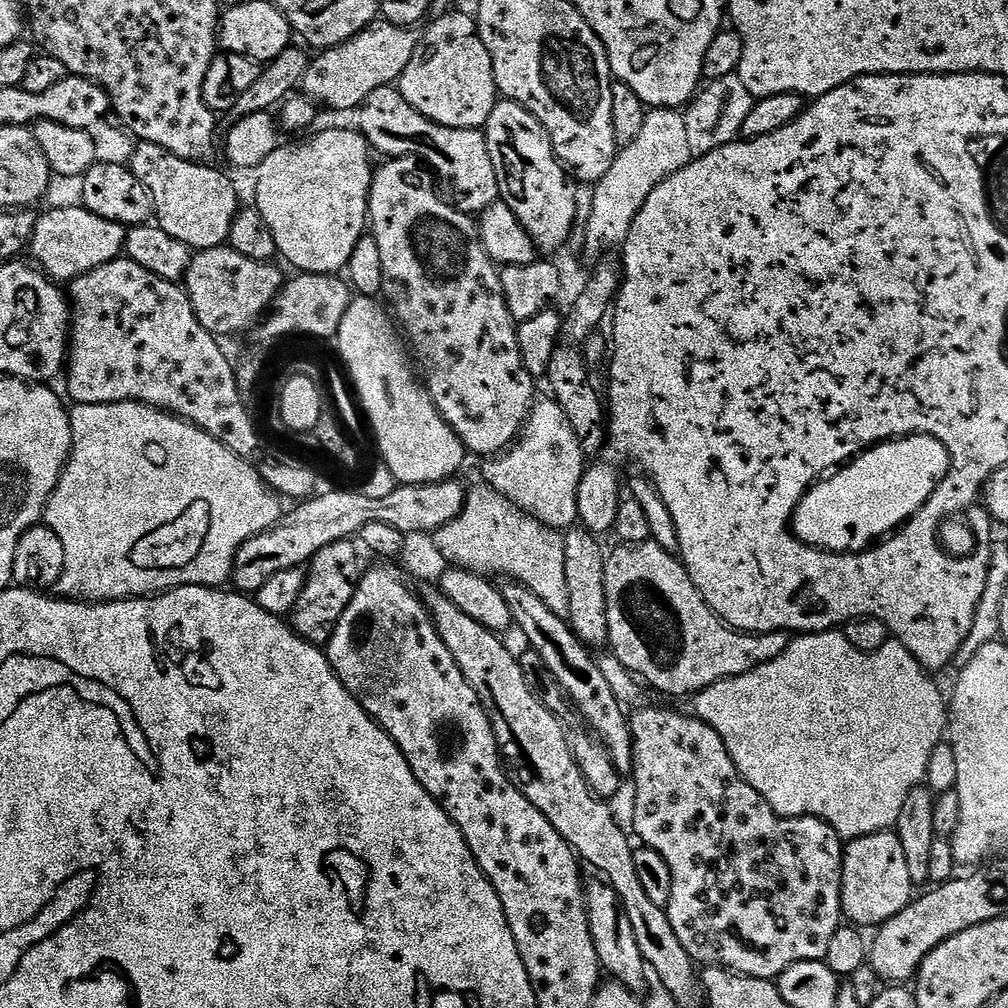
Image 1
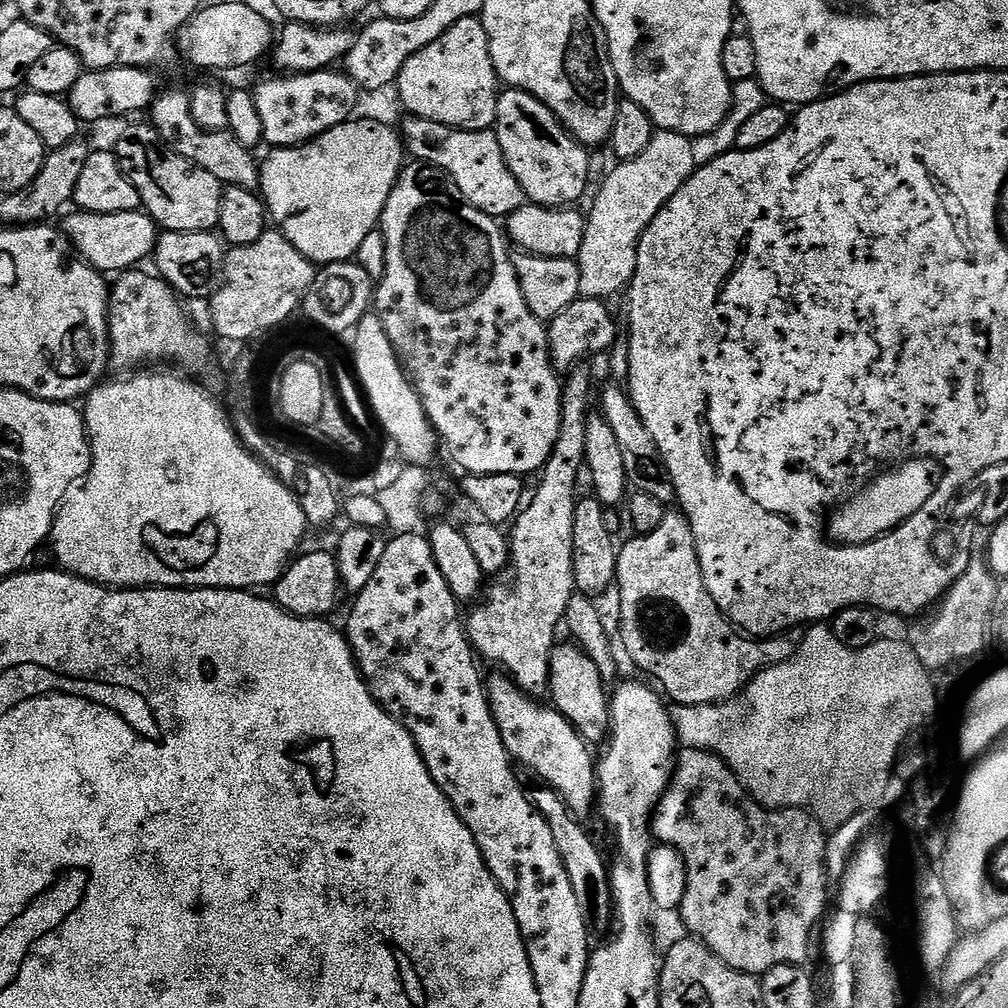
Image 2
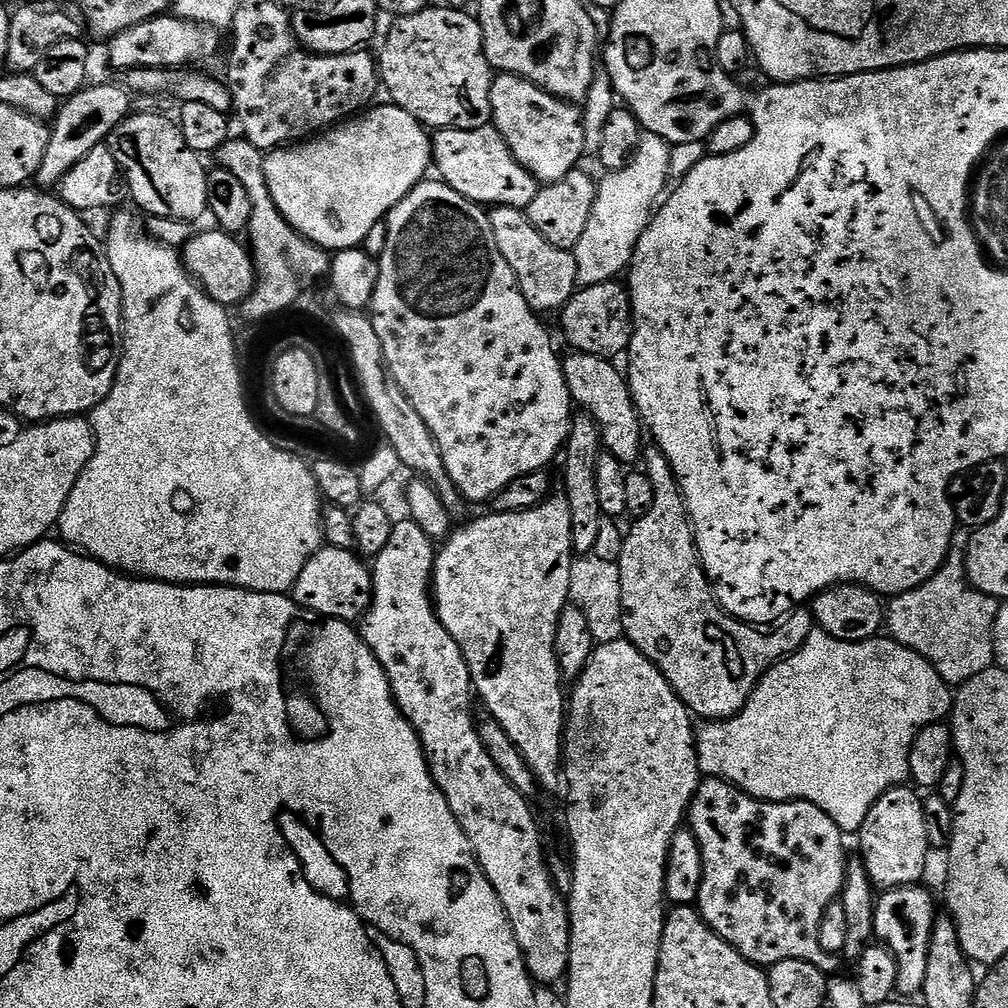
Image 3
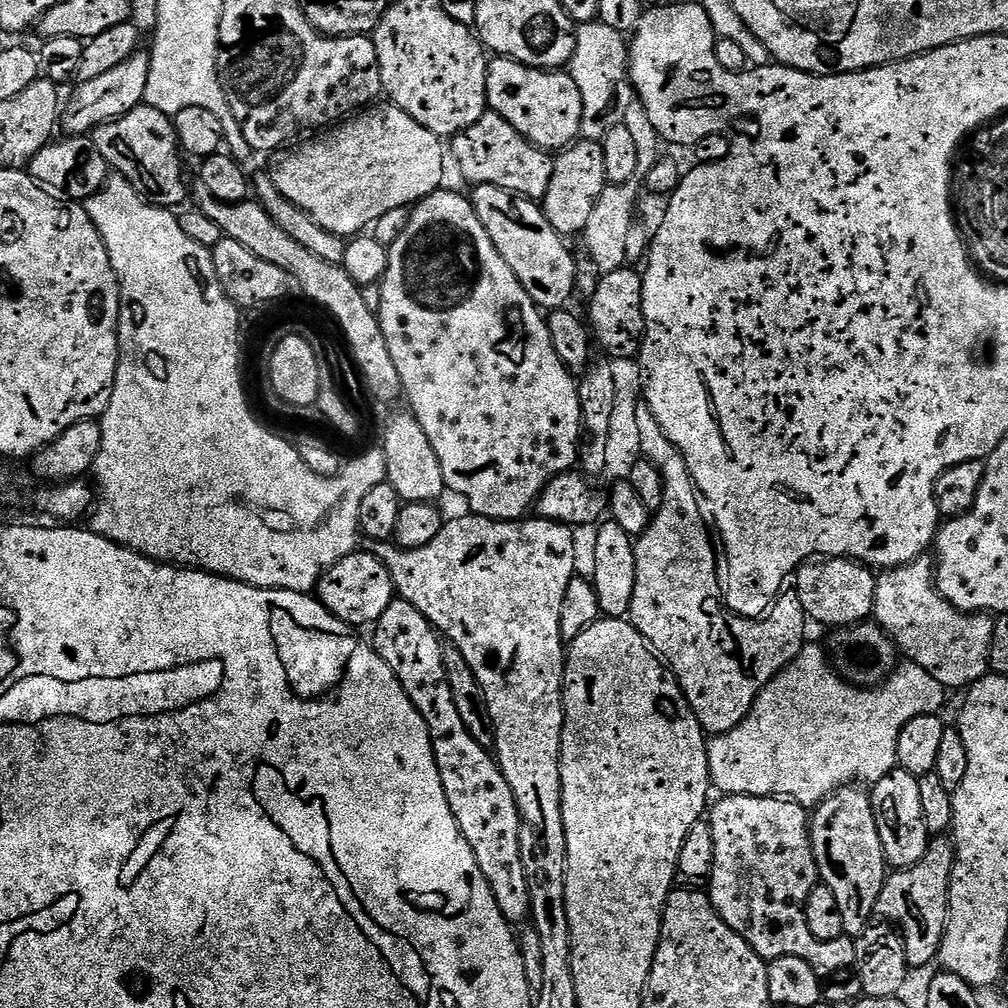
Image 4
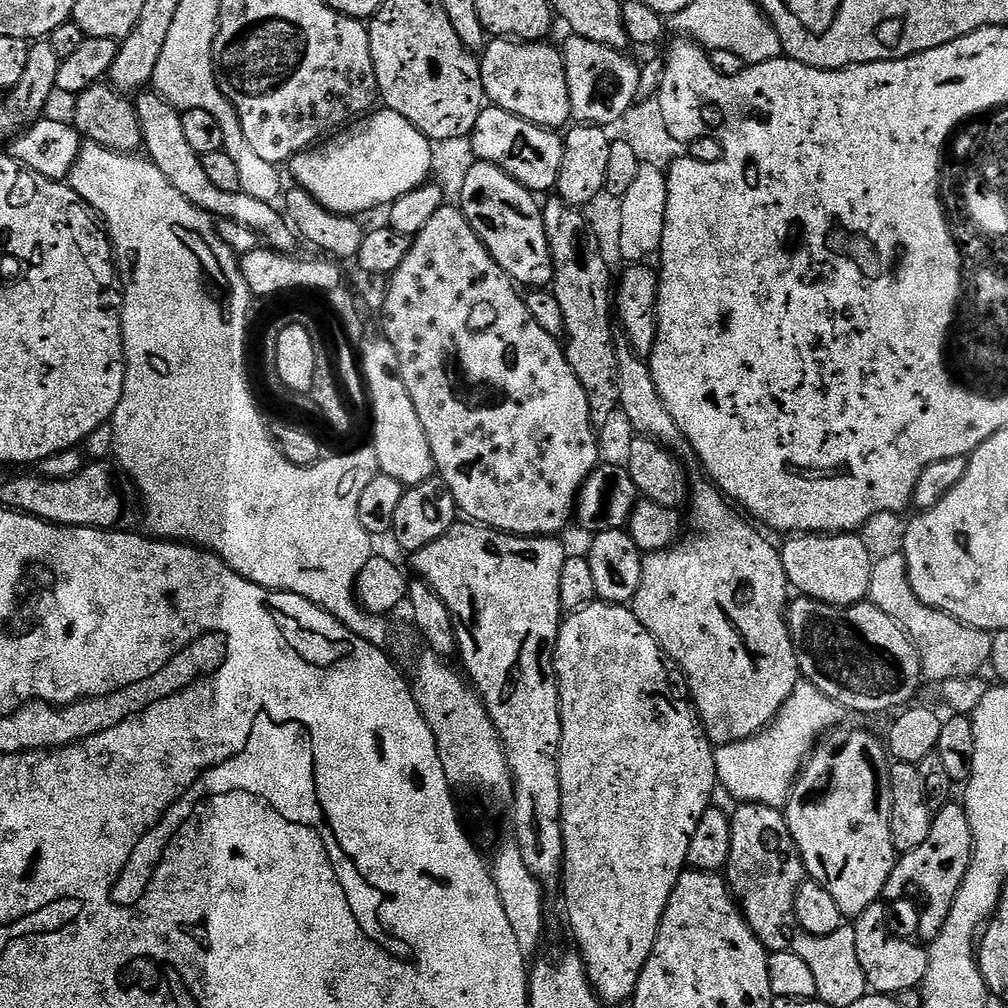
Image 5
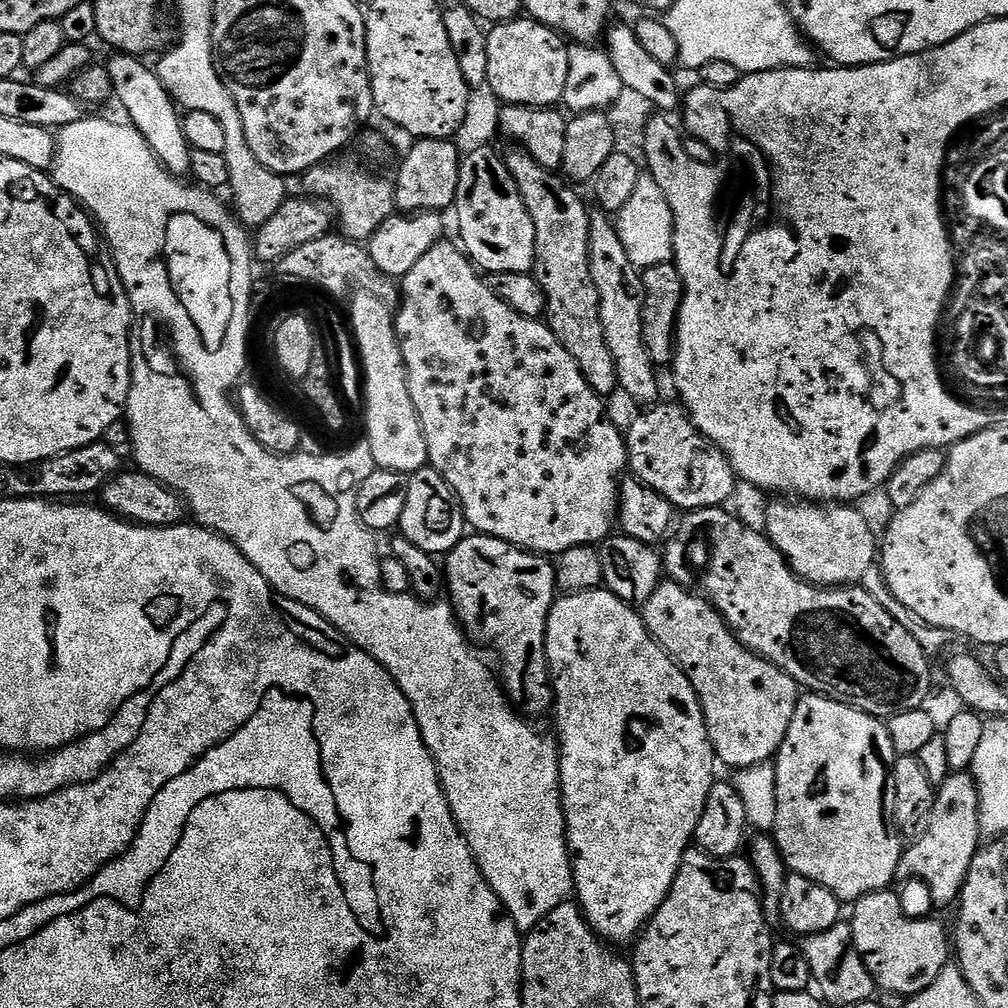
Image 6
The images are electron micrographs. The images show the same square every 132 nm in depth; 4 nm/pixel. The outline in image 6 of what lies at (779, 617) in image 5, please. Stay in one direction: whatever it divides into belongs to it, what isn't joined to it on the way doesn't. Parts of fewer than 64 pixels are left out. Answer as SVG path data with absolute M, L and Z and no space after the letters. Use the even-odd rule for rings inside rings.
M665 579L657 586L654 594L650 594L648 601L642 605L642 615L649 634L686 674L690 686L694 686L717 761L721 765L729 764L732 770L771 761L782 746L786 730L790 730L790 722L794 718L798 699L796 681L770 661L744 647L720 613L703 596L673 580Z

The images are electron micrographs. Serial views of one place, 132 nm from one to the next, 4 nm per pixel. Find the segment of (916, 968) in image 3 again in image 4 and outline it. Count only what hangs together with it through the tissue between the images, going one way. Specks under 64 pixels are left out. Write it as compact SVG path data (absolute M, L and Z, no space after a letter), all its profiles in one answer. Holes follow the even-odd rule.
M937 835L929 839L922 862L914 862L914 866L901 868L884 877L875 915L898 929L898 935L904 942L909 969L924 968L940 955L940 943L948 925L948 895L955 861L953 841L947 835Z

